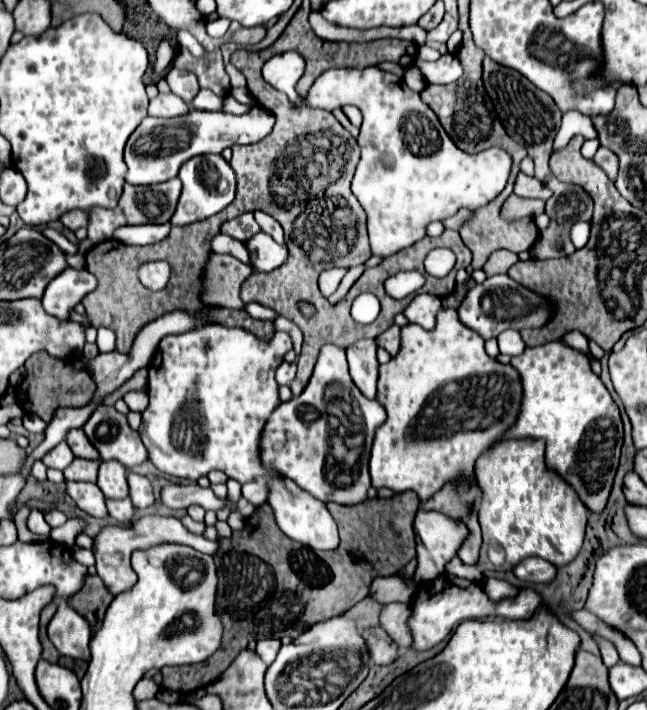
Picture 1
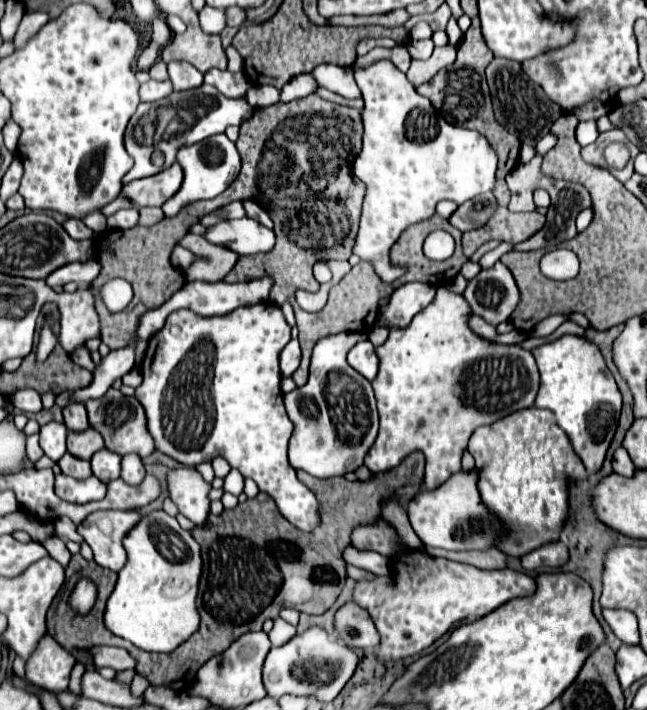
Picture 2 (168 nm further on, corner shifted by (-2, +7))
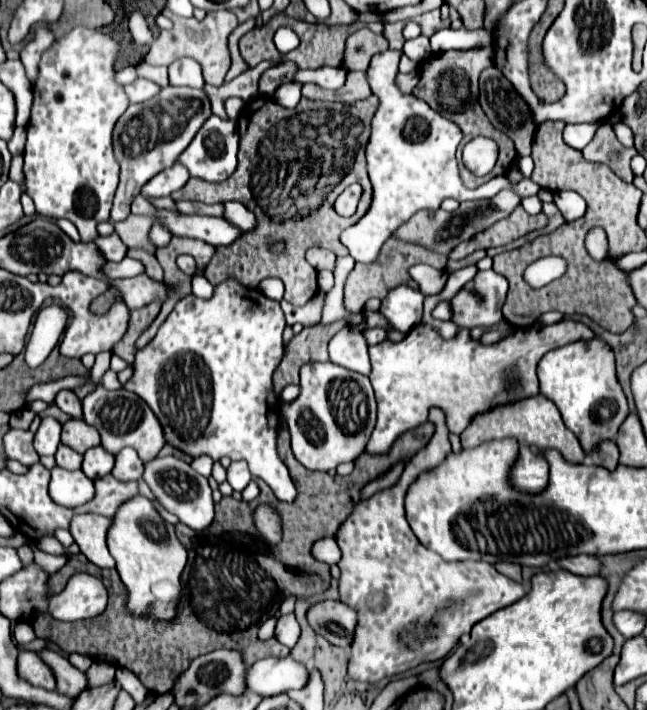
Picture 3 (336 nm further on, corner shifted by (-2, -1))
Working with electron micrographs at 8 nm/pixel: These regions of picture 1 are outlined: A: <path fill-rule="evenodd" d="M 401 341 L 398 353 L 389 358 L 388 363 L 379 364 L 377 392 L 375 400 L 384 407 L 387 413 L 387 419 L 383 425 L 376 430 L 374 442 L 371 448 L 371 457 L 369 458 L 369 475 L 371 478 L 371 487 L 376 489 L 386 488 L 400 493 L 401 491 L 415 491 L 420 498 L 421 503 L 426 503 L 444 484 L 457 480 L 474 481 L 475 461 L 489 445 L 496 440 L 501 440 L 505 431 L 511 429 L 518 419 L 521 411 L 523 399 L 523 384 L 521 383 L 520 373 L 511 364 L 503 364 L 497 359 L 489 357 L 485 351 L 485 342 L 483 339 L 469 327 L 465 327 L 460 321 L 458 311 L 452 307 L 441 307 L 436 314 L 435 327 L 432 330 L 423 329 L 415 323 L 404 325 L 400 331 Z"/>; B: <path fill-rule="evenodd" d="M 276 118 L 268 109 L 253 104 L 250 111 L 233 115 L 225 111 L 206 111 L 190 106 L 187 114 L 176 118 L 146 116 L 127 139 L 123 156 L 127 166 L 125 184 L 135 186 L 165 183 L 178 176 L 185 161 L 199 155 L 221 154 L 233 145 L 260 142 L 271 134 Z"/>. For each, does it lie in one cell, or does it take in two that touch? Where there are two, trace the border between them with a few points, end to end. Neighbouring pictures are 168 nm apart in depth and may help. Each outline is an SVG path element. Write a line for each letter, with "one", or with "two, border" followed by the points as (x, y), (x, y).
A: one
B: one

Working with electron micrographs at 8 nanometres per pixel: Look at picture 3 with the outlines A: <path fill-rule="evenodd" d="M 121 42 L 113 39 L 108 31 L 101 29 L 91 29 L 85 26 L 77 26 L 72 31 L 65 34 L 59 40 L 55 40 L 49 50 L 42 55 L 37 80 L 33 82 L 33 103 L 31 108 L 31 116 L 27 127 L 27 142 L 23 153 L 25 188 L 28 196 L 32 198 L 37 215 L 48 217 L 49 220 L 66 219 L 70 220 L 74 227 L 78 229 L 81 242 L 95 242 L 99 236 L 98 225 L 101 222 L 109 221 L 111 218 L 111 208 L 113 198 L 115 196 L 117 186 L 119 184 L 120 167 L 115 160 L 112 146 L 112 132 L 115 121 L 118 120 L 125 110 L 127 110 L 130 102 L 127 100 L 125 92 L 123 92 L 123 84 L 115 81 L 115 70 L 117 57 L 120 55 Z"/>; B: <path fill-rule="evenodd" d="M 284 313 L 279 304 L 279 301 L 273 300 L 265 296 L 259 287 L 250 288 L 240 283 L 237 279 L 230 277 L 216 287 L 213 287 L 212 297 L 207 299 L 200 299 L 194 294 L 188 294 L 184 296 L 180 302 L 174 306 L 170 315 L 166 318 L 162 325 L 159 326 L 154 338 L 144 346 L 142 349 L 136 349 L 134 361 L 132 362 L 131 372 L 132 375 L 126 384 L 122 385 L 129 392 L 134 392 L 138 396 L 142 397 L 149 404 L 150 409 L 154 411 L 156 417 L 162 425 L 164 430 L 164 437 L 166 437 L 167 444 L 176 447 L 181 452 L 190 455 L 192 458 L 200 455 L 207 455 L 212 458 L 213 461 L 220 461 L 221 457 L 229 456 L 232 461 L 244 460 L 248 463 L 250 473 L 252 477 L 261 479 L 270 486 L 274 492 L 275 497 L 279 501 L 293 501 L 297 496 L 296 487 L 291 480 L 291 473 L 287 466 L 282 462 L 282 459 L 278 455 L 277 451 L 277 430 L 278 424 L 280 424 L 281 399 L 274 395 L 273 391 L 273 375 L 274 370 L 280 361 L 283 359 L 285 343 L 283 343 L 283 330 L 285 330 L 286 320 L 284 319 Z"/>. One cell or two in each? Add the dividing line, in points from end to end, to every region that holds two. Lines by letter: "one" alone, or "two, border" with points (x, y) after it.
A: one
B: one

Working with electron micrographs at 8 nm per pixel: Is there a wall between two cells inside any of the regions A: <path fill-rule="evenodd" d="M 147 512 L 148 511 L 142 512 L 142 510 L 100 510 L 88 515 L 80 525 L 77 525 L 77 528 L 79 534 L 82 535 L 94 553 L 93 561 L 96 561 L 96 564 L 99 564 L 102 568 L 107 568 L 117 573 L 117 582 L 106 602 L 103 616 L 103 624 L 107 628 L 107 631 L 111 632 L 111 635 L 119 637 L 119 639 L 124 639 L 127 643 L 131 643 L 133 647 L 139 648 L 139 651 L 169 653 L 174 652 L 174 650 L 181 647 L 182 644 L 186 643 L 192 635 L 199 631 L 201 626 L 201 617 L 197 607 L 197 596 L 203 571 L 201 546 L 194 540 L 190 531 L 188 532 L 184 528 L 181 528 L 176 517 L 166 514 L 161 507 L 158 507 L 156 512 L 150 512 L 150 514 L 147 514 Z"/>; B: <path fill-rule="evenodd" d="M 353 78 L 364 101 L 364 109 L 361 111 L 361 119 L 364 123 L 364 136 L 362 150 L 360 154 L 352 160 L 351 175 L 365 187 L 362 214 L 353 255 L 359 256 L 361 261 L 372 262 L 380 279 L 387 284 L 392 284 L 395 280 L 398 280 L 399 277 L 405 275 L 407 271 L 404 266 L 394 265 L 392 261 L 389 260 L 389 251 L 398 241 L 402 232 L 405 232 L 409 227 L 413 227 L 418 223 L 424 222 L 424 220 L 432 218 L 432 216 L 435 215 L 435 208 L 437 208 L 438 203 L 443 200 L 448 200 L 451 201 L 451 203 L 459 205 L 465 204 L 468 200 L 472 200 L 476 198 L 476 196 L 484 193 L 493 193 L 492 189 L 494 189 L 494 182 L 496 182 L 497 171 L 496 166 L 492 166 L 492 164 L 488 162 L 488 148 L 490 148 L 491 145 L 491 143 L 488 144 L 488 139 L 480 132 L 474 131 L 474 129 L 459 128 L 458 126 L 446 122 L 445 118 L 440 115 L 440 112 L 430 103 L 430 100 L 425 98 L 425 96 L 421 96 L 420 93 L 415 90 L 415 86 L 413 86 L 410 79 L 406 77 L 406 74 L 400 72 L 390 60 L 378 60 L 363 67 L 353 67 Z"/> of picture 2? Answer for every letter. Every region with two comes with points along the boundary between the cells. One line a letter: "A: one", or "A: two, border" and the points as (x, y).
A: two, border (143, 512), (140, 521), (122, 541), (127, 560), (117, 573)
B: one

